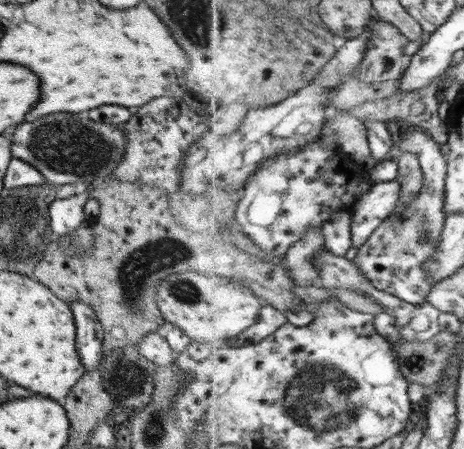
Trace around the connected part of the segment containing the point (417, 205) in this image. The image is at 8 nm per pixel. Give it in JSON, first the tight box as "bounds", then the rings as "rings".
{"bounds":[353,131,448,304],"rings":[[[405,131],[397,146],[404,152],[413,152],[420,157],[425,186],[420,196],[409,206],[406,216],[399,221],[384,221],[358,250],[358,256],[353,262],[374,288],[411,304],[421,304],[426,301],[433,286],[424,272],[424,265],[440,246],[442,230],[446,224],[447,214],[443,208],[448,162],[447,156],[441,152],[441,143],[429,131]]]}

